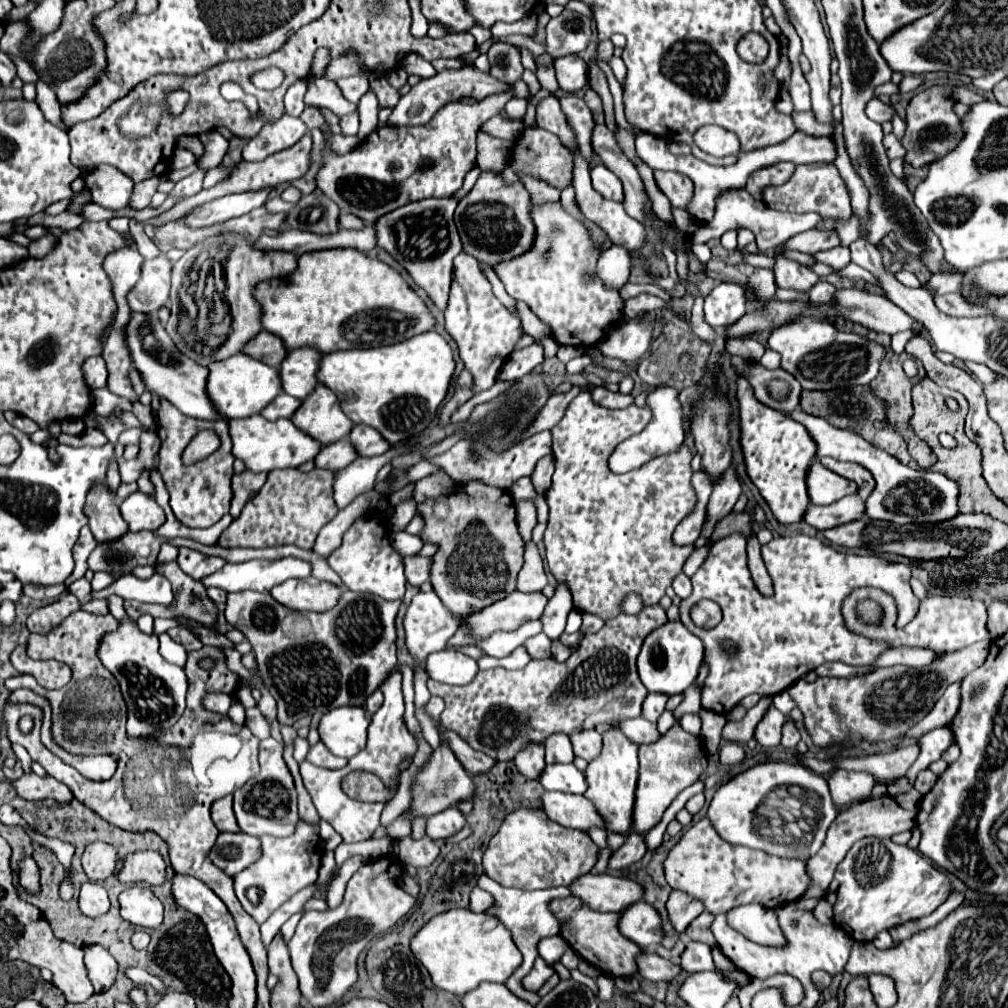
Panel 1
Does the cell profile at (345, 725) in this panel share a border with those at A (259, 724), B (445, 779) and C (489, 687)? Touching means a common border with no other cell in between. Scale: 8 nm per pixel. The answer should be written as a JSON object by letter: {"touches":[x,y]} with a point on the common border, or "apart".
{"A":"apart","B":"apart","C":"apart"}

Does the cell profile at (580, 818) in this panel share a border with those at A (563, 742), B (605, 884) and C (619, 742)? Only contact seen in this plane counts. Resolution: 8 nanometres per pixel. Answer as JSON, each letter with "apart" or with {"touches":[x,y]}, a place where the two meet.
{"A":"apart","B":"apart","C":{"touches":[595,809]}}

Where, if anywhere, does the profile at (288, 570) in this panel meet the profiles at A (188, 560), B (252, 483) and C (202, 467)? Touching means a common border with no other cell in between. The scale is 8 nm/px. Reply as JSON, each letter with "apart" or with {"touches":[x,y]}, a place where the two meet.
{"A":{"touches":[214,572]},"B":"apart","C":"apart"}

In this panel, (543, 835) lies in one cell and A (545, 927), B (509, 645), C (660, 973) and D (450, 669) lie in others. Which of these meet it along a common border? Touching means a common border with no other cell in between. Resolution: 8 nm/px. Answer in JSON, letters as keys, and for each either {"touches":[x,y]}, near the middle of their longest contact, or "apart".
{"A":{"touches":[521,887]},"B":"apart","C":"apart","D":"apart"}

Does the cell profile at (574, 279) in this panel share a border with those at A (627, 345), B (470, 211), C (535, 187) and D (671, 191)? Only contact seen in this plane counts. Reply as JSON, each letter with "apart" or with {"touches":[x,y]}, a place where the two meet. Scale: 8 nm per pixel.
{"A":{"touches":[608,331]},"B":{"touches":[533,244]},"C":{"touches":[546,203]},"D":"apart"}

